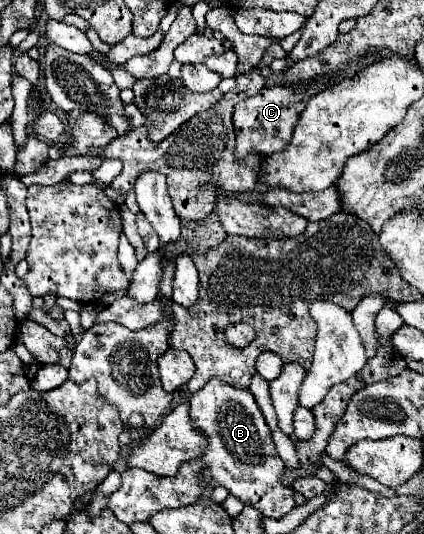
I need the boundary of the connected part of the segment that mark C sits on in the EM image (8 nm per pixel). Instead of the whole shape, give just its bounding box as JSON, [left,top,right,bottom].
[234,86,308,160]

